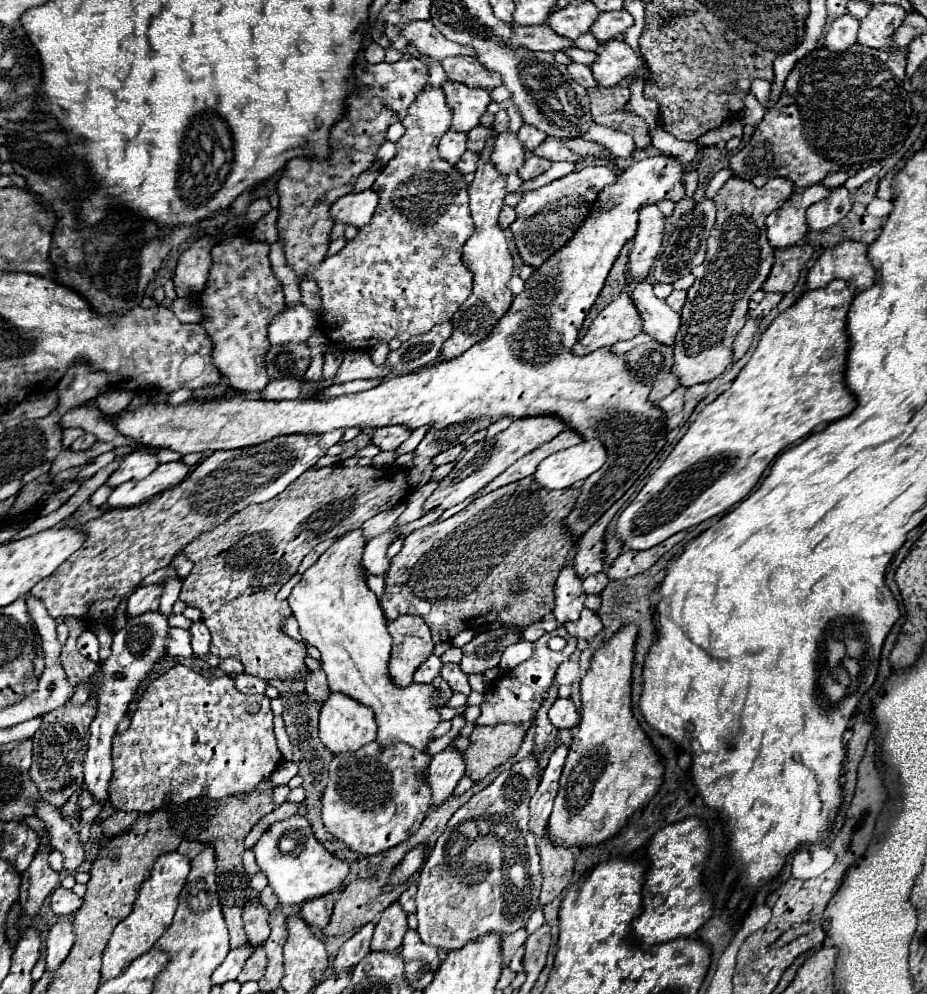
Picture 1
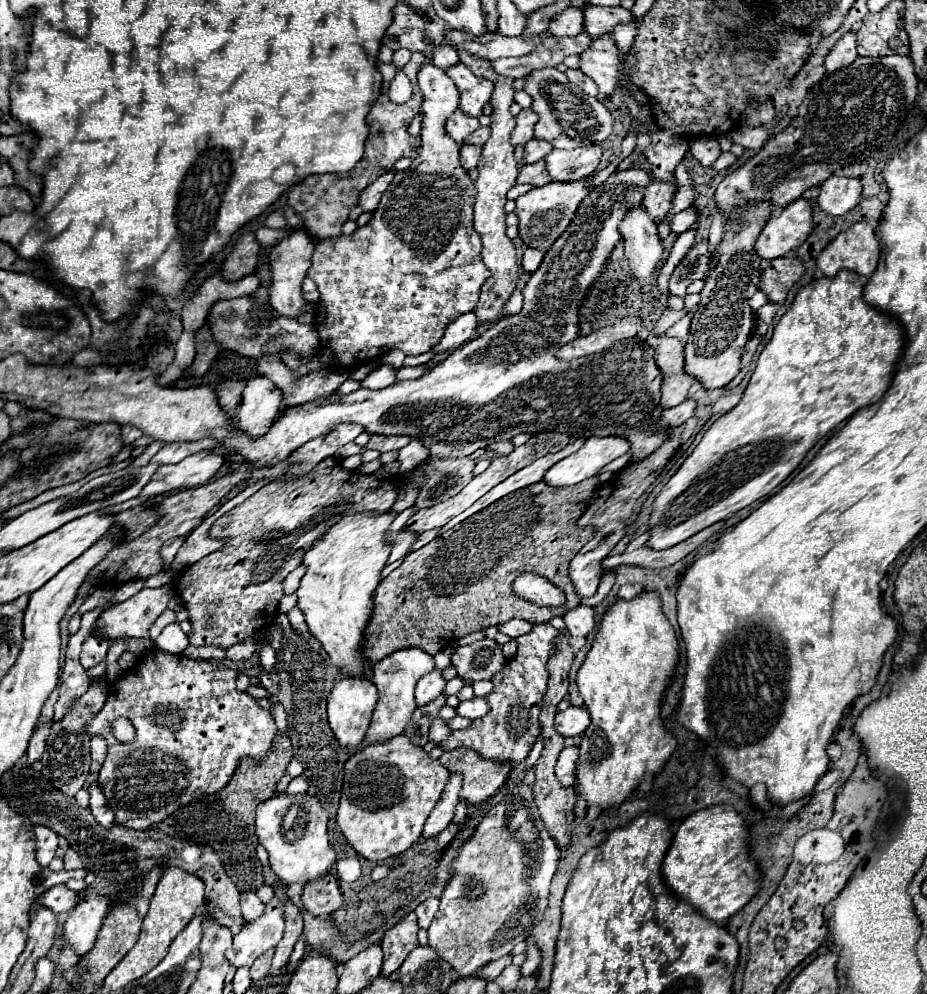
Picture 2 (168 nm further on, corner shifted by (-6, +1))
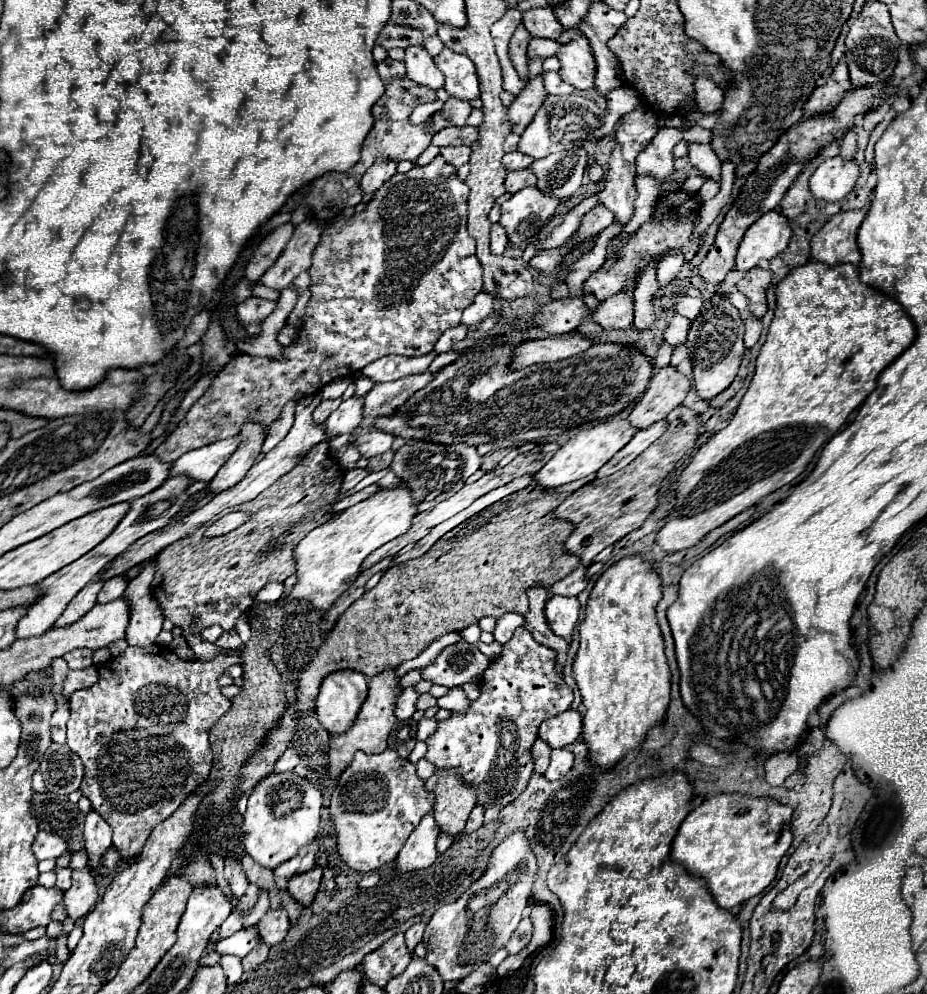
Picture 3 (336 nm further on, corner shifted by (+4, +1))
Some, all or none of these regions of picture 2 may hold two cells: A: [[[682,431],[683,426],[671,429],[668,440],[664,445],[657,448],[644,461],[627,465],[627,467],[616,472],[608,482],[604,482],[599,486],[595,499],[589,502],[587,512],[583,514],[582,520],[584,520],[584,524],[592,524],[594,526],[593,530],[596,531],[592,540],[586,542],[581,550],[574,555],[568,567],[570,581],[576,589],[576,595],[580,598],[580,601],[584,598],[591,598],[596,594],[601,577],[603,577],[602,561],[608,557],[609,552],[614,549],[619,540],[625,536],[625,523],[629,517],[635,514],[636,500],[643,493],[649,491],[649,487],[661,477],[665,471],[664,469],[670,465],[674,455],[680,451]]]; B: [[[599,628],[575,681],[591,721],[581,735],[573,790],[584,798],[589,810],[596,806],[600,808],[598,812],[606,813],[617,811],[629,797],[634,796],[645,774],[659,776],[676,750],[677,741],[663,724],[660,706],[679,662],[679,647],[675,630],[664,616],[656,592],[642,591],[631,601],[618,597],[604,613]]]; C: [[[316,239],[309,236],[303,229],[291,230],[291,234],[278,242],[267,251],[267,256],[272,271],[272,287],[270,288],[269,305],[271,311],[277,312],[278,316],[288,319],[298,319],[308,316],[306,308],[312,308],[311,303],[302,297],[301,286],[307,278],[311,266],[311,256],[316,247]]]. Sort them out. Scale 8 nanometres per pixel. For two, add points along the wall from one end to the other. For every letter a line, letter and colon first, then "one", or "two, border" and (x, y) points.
A: one
B: one
C: one

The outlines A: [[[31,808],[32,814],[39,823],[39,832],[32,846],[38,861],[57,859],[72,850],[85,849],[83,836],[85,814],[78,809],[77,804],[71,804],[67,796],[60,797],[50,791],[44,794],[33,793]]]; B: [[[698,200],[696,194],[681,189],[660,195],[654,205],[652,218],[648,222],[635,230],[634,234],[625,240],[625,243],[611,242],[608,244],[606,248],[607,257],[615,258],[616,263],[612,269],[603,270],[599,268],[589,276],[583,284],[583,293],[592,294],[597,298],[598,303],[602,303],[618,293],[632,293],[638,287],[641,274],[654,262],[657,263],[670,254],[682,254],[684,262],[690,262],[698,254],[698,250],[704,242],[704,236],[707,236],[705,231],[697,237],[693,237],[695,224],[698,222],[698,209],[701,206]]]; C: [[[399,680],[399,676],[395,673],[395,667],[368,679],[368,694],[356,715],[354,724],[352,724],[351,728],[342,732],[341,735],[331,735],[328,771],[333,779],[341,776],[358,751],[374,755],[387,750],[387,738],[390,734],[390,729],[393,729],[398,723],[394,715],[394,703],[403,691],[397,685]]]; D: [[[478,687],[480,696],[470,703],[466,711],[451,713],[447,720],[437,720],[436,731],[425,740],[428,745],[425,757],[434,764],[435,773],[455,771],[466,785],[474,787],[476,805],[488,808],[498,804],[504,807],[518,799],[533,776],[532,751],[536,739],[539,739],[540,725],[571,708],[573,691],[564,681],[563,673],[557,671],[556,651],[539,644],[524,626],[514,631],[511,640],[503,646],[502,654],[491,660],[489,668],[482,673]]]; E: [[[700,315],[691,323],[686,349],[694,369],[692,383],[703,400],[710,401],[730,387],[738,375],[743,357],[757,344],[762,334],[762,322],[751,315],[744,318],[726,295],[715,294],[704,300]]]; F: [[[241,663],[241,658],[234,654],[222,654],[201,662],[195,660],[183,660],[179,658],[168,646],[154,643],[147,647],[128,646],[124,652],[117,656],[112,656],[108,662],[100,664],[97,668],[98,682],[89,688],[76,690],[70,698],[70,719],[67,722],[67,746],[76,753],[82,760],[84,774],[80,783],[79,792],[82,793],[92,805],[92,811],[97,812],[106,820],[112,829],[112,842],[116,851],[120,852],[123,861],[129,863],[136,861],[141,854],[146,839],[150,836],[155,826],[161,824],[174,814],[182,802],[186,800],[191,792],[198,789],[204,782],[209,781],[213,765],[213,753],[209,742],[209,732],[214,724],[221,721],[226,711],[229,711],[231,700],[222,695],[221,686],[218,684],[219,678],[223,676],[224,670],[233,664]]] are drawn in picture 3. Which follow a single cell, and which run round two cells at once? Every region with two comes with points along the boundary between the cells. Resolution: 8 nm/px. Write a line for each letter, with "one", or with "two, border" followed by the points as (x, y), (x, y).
A: two, border (39, 831), (43, 829), (58, 833), (67, 841), (70, 850)
B: one
C: one
D: one
E: two, border (744, 318), (742, 340), (748, 349)
F: one

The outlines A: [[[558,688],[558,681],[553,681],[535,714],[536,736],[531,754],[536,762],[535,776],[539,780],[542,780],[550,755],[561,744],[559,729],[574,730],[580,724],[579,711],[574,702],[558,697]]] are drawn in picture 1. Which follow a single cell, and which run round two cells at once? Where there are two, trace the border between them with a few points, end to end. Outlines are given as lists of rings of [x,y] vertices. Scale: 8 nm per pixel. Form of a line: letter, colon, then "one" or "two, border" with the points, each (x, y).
A: two, border (558, 697), (547, 712), (550, 723), (558, 729)

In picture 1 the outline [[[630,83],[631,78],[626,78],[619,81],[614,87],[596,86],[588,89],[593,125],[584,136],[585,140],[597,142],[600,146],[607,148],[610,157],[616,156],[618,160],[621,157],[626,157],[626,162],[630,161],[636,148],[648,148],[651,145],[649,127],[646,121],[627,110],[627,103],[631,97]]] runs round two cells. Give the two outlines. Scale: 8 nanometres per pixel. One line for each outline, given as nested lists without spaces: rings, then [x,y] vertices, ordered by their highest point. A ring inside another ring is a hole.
[[[626,78],[614,87],[596,86],[588,89],[593,122],[630,134],[637,149],[648,148],[651,145],[651,137],[646,121],[627,110],[627,103],[631,97],[630,83],[631,78]]]
[[[593,122],[593,125],[590,126],[589,132],[586,132],[584,138],[607,148],[610,157],[616,156],[618,160],[621,157],[626,157],[626,162],[630,161],[636,149],[634,138],[630,134],[600,126],[596,122]]]

